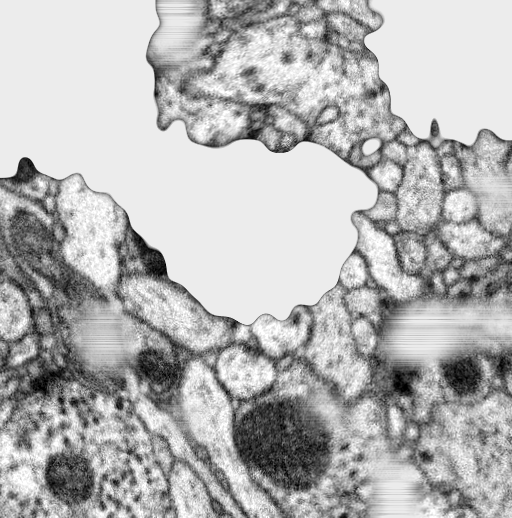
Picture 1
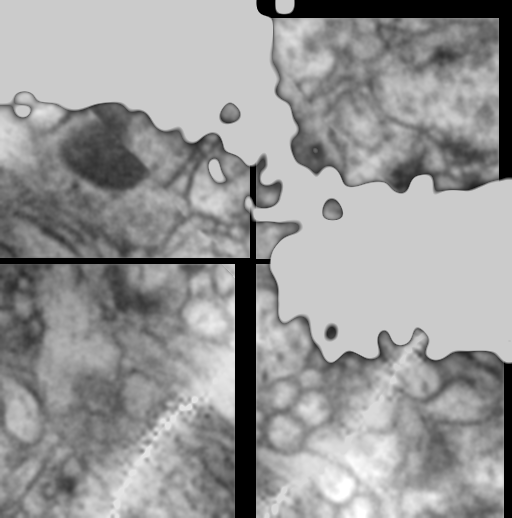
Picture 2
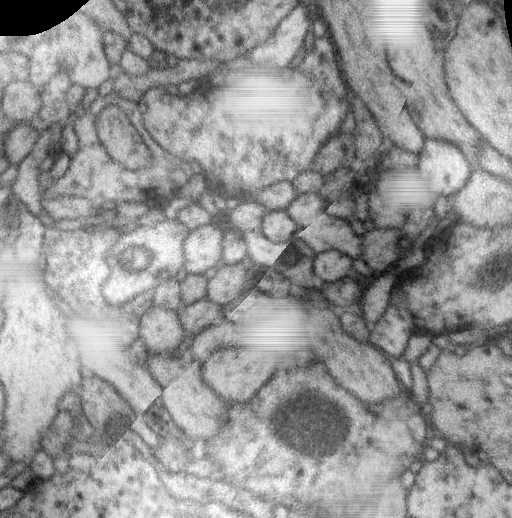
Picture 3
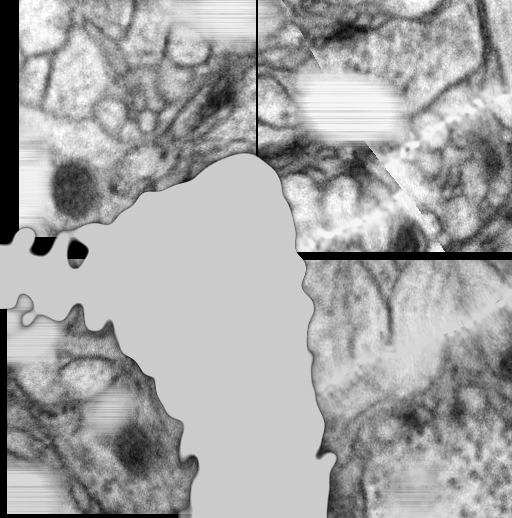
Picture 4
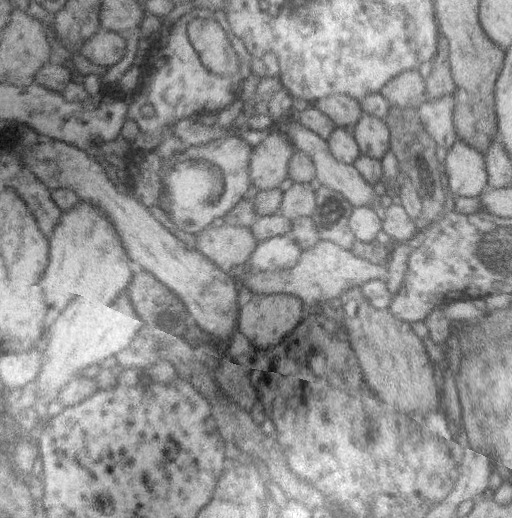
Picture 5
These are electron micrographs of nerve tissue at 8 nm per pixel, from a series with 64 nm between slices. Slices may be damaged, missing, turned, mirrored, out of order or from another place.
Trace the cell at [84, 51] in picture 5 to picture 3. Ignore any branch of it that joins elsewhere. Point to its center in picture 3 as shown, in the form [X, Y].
[20, 140]

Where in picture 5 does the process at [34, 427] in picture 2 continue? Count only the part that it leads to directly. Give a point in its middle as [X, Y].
[25, 246]

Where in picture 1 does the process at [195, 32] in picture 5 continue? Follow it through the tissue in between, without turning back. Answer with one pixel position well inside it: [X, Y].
[376, 101]

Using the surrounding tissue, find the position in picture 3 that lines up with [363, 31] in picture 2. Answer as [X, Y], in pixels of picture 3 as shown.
[138, 47]

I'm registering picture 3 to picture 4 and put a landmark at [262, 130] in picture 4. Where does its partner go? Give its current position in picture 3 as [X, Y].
[117, 171]

